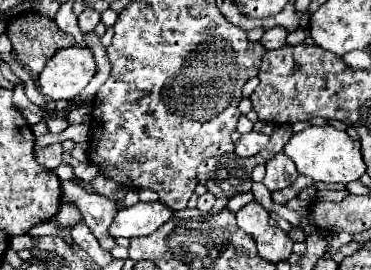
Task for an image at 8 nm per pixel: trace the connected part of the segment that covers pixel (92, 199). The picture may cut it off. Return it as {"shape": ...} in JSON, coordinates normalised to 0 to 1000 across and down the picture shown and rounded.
{"shape":[[[167,670],[167,752],[205,752],[205,767],[221,781],[226,826],[259,870],[280,930],[296,937],[318,907],[313,885],[291,870],[291,841],[302,833],[302,811],[323,774],[302,737],[243,722],[226,700],[216,700],[205,678]]]}

